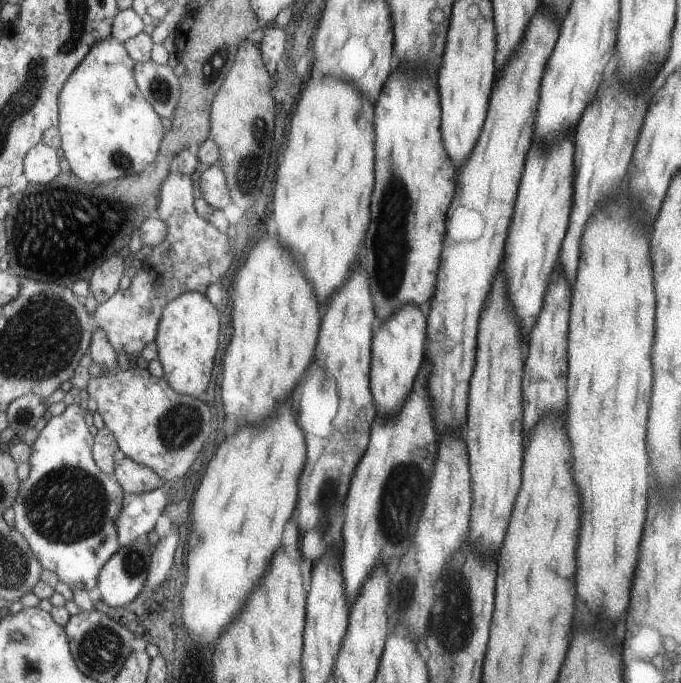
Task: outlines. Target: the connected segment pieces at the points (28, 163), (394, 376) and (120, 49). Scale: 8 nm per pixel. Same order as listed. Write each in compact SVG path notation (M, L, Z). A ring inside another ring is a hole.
M40 142L27 153L23 173L30 183L46 184L60 172L60 157L56 149Z
M404 304L386 322L382 322L380 328L376 328L376 334L372 336L371 388L376 410L382 417L392 418L402 410L426 357L426 346L427 317L423 307Z
M113 36L99 40L64 84L58 105L61 148L80 180L106 184L144 171L159 156L166 129L136 84L134 61L123 41Z

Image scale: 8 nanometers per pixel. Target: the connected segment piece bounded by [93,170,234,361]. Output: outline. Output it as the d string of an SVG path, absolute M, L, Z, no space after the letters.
M178 170L171 171L167 182L163 184L160 204L156 210L156 216L162 218L168 226L166 240L155 246L141 262L128 289L118 289L112 298L99 304L93 312L96 326L106 332L108 342L116 350L116 356L125 352L134 361L150 342L155 341L160 318L171 300L190 291L206 295L208 286L220 281L228 272L234 260L228 234L200 218L195 209L197 197L197 188L192 184L190 176L180 174Z

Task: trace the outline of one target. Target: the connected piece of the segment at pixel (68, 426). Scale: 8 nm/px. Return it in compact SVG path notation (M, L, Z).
M78 403L66 407L59 416L53 416L39 433L32 444L29 458L30 474L24 482L19 483L17 497L13 504L15 528L27 538L32 545L32 552L44 565L46 570L56 572L59 581L67 584L71 590L80 588L91 590L99 583L98 572L108 559L121 547L116 522L123 510L125 492L123 485L96 464L92 458L94 436L88 432L84 422L85 410Z

